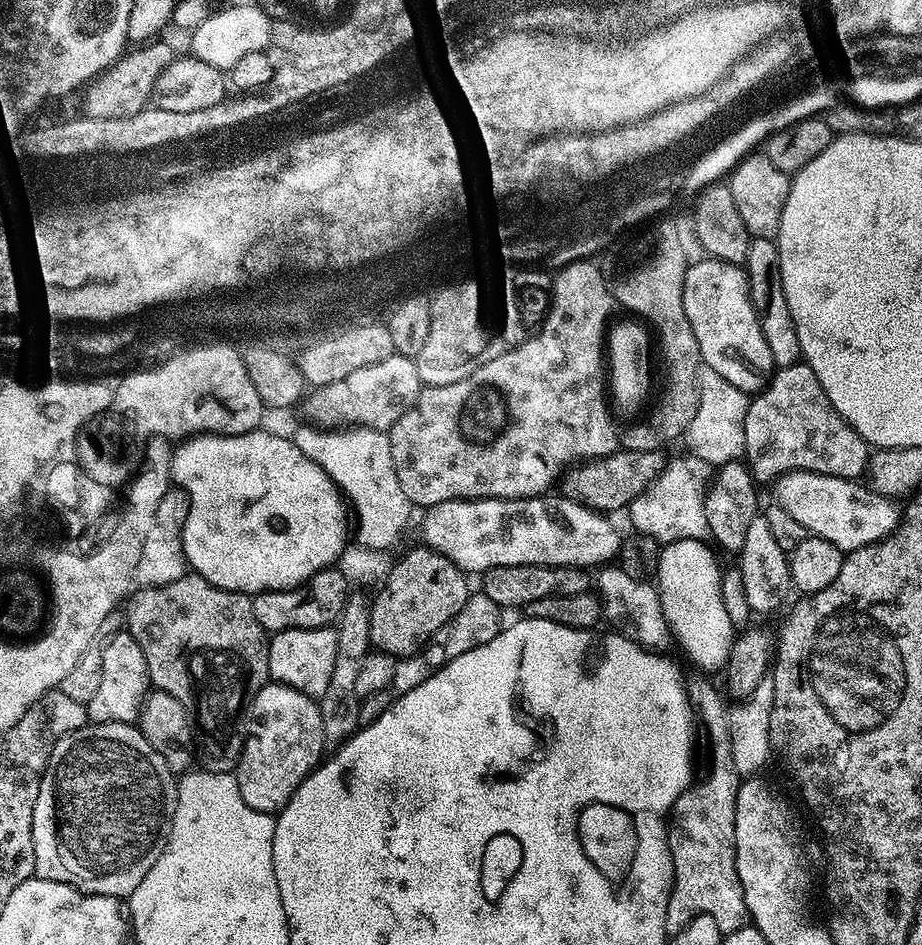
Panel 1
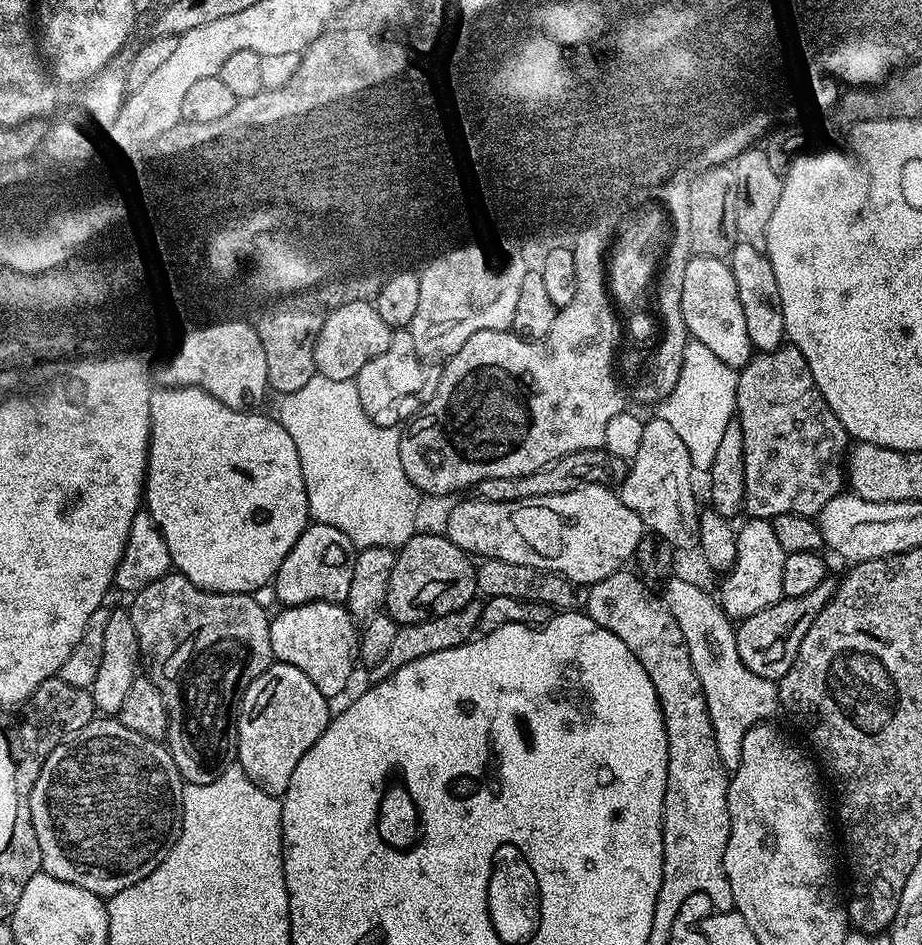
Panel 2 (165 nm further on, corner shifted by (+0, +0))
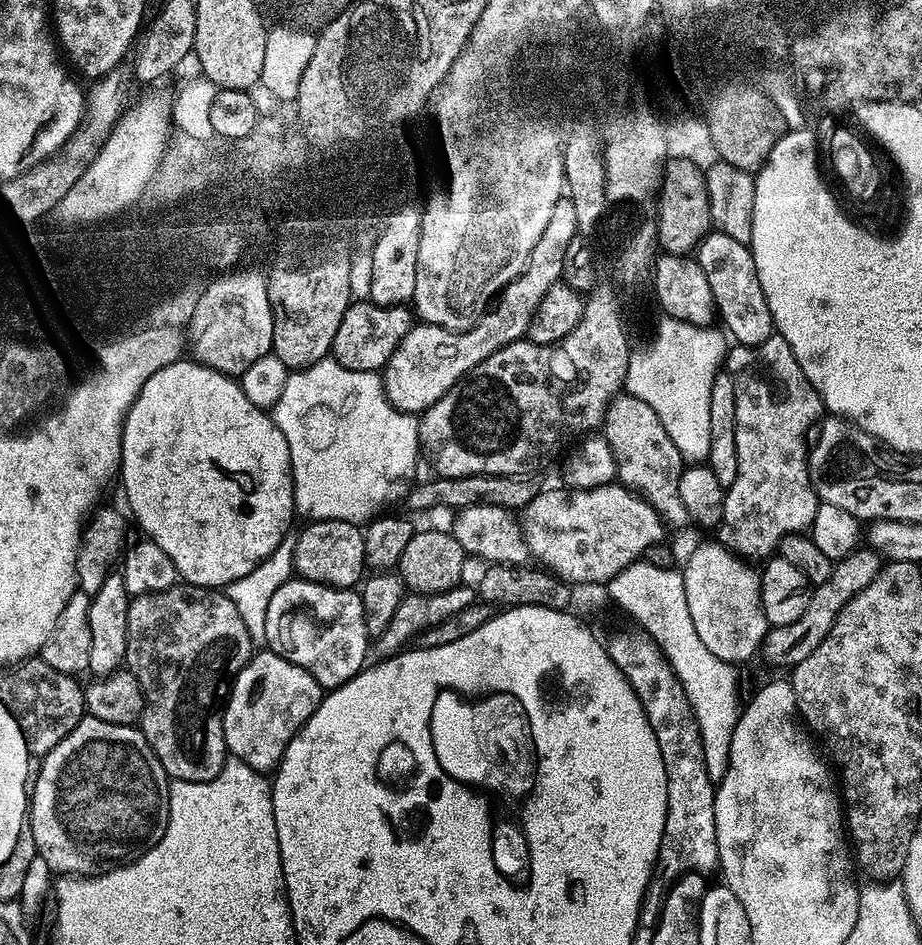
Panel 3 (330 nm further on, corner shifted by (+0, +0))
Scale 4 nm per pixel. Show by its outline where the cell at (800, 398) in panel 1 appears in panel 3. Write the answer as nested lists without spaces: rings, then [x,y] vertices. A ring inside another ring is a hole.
[[[773,334],[766,338],[766,342],[753,348],[733,347],[726,357],[726,368],[736,377],[734,414],[738,478],[734,478],[734,482],[724,494],[724,519],[718,525],[718,540],[737,558],[743,558],[748,562],[764,562],[779,549],[787,536],[807,533],[816,517],[818,501],[808,474],[808,439],[814,425],[821,419],[825,406],[820,400],[818,390],[814,390],[806,374],[802,374],[802,366],[798,366],[794,350],[790,350],[786,338],[778,334]]]

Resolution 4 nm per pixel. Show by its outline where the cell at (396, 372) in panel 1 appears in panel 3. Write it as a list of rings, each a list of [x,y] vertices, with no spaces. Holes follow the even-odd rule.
[[[423,322],[413,323],[406,338],[382,369],[384,392],[388,395],[388,401],[399,412],[413,414],[422,414],[427,408],[434,406],[434,402],[438,402],[442,394],[449,392],[469,373],[464,369],[468,360],[464,360],[464,352],[460,349],[464,340],[468,340],[465,332],[452,332],[449,328]]]

